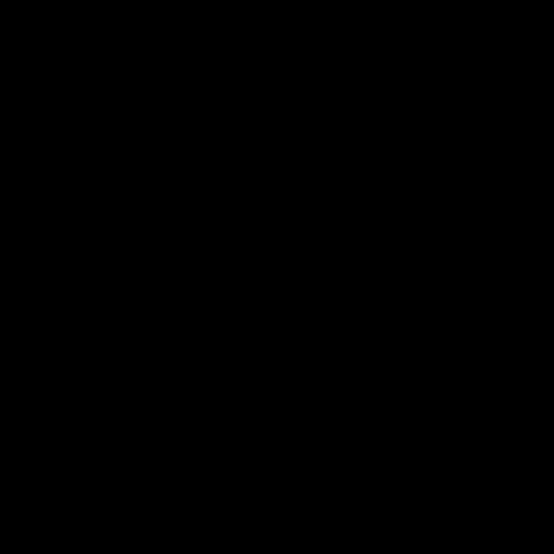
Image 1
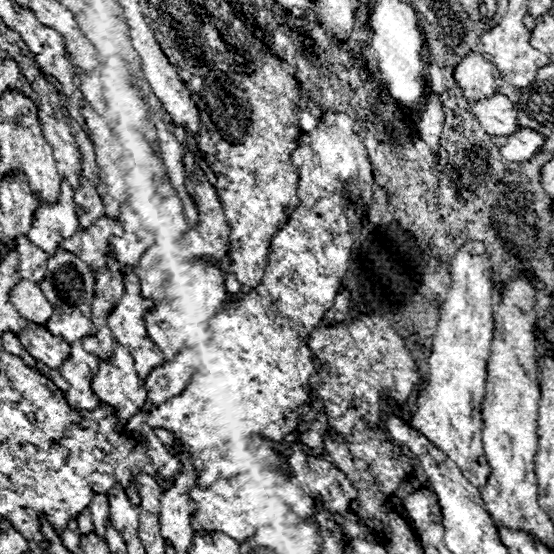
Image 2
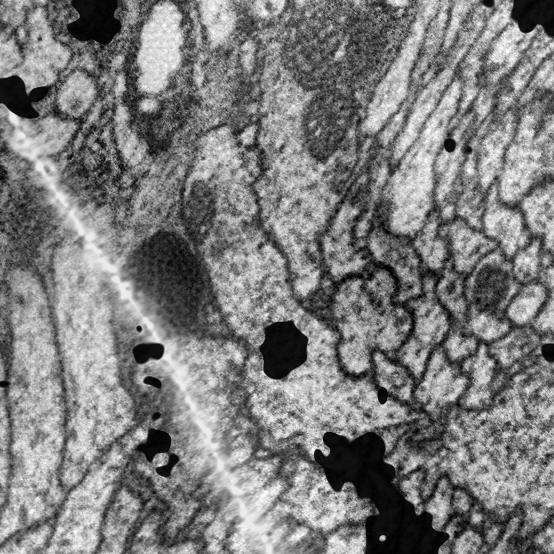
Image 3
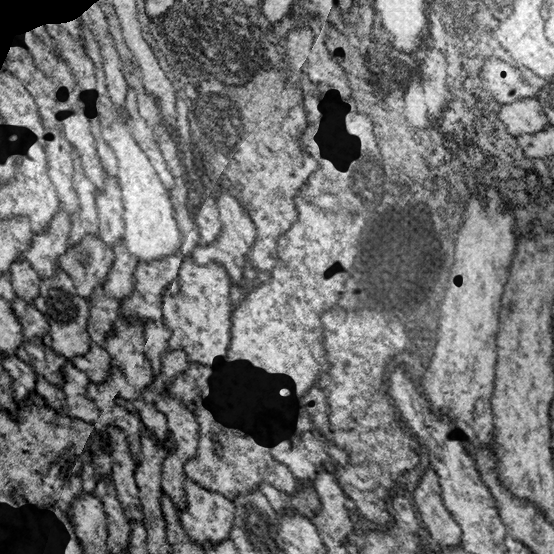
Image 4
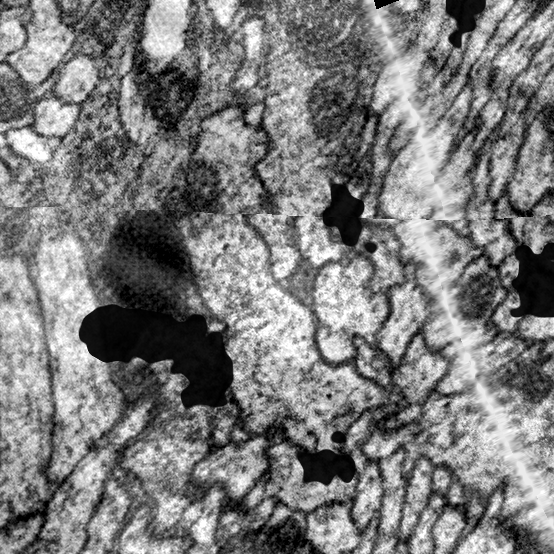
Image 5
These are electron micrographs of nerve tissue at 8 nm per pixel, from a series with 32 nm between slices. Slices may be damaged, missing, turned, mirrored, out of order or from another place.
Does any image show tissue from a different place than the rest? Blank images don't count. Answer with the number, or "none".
none

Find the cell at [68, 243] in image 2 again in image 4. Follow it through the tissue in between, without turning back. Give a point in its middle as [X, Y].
[88, 263]

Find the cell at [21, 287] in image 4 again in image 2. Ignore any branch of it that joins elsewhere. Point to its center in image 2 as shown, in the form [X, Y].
[33, 262]

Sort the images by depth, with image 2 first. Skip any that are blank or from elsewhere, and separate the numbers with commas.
2, 3, 5, 4

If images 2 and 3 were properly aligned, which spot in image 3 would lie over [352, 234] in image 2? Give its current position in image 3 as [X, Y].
[202, 250]

